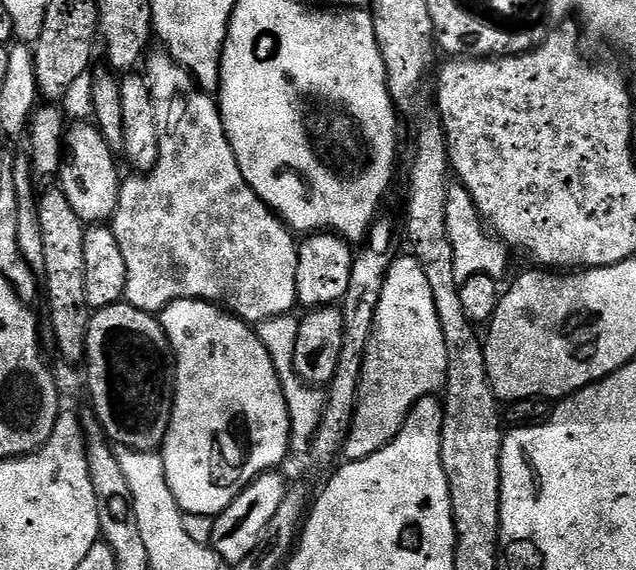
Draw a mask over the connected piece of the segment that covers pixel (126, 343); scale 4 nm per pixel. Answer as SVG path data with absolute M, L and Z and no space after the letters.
M119 303L97 310L90 318L86 344L86 377L90 380L90 397L94 413L111 442L136 451L153 453L161 450L170 430L174 410L176 362L170 338L162 330L161 320L129 303Z

